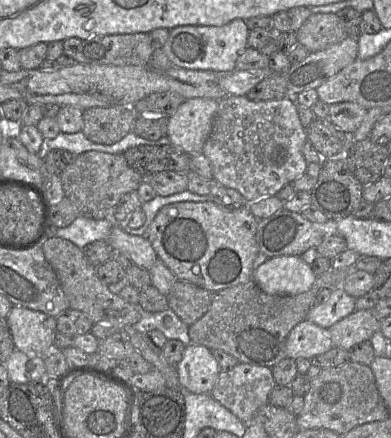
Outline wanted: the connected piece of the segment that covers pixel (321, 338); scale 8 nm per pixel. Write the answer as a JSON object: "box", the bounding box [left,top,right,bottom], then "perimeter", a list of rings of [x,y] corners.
{"box":[286,319,334,359],"perimeter":[[[308,319],[298,323],[286,340],[286,357],[312,359],[334,347],[329,329],[323,328]]]}

